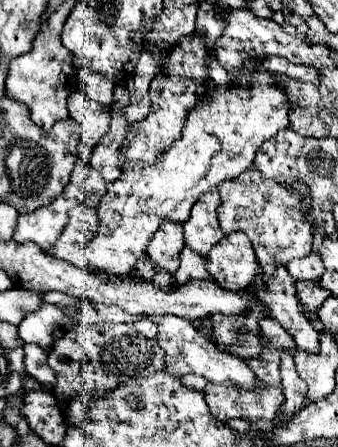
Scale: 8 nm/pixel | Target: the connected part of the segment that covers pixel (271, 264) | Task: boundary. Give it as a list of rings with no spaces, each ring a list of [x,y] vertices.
[[[249,168],[237,178],[223,182],[219,186],[219,194],[221,206],[217,212],[221,230],[225,234],[245,232],[249,236],[265,282],[275,274],[279,266],[285,266],[285,262],[311,254],[313,226],[305,222],[305,212],[299,206],[299,198],[307,196],[307,188],[301,182],[293,182],[293,190],[287,190],[273,180],[261,178],[255,168]]]

